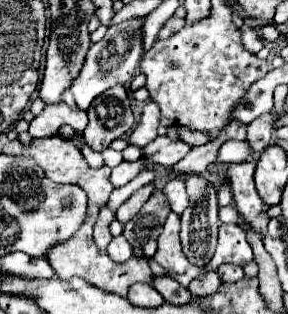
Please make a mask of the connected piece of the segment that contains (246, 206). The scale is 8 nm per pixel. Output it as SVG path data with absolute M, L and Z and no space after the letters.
M243 161L243 163L229 163L227 169L227 179L231 183L233 191L233 203L237 211L243 215L247 225L253 231L259 231L259 235L267 233L267 205L263 199L257 195L255 185L253 185L253 173L255 173L255 161Z

